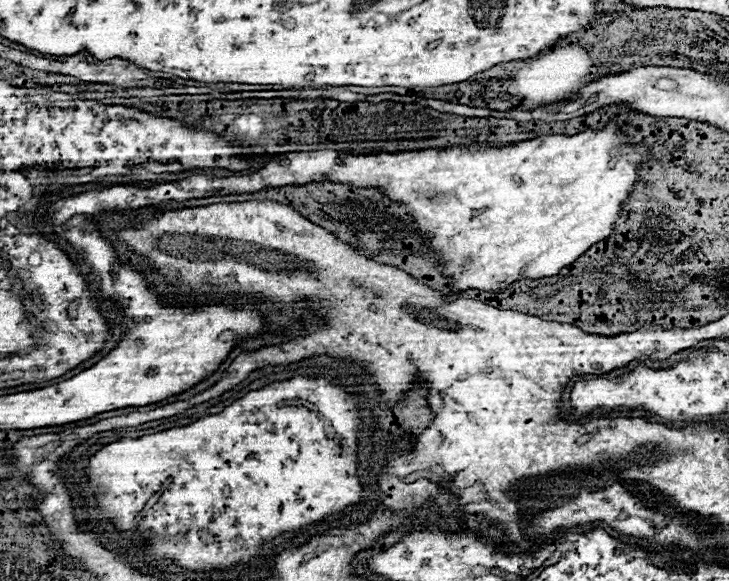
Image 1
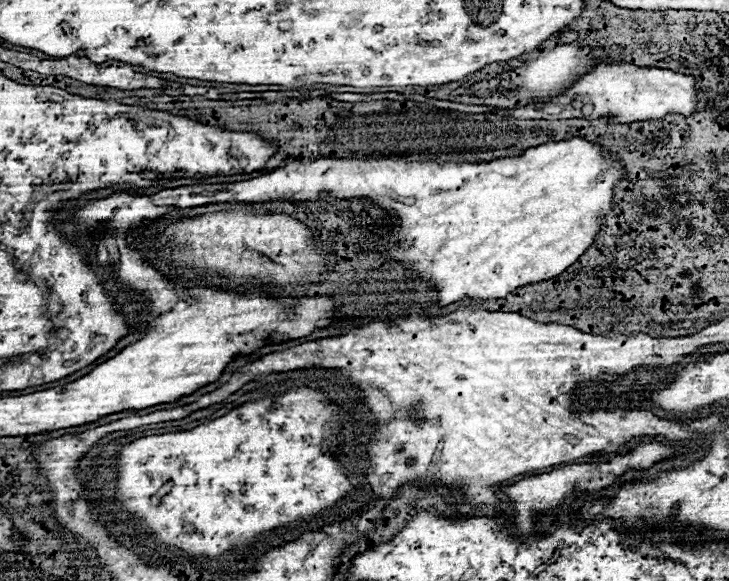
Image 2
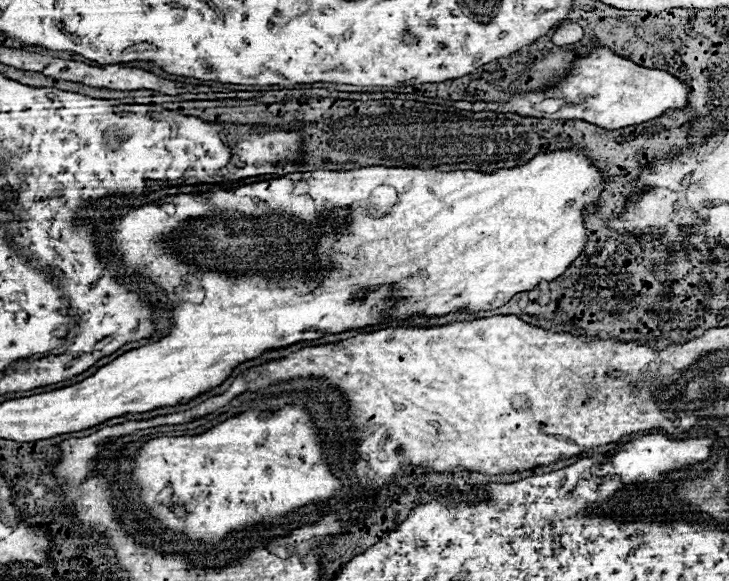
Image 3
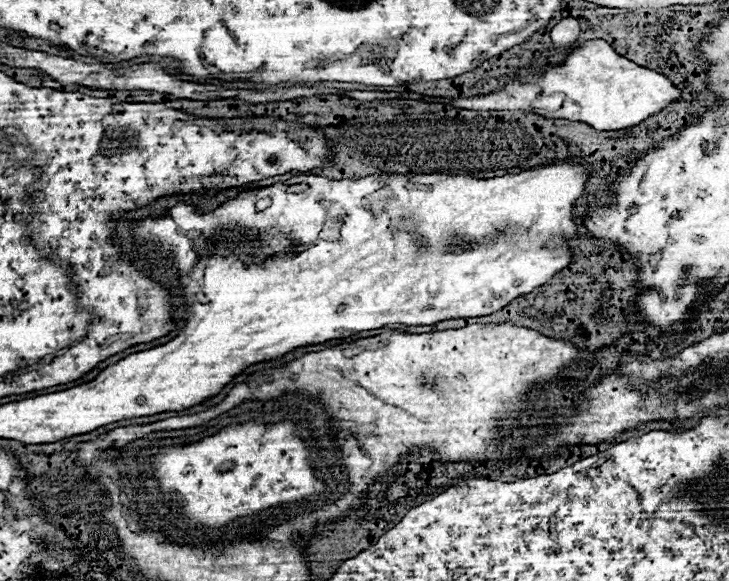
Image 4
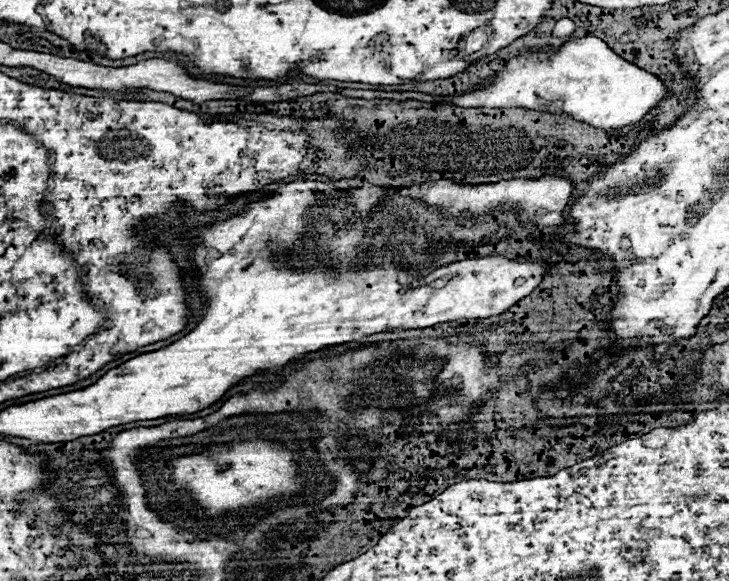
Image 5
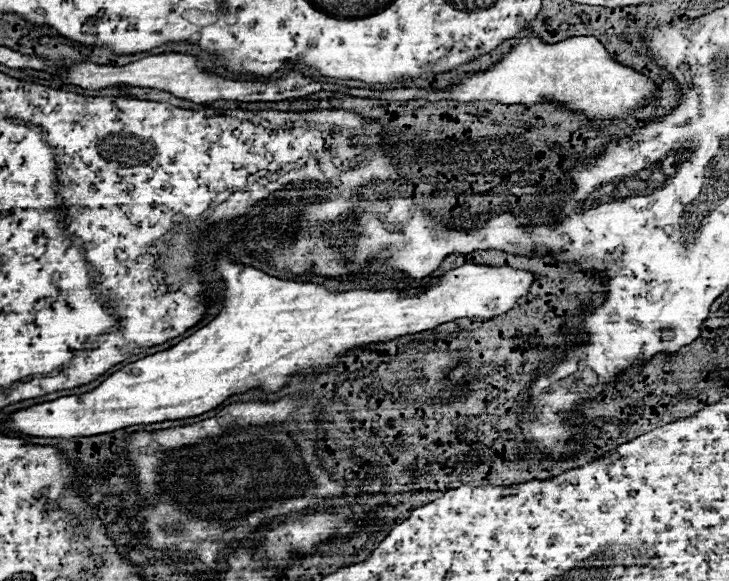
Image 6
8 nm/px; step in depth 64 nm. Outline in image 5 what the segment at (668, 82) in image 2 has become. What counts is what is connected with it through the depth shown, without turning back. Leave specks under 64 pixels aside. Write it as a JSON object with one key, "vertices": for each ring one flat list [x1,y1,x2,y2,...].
{"vertices":[[586,36,566,42,556,52,528,52,506,64,506,68,482,92,470,96,452,96,452,104,462,108,528,108,540,110,538,96,562,98,564,106,558,110,582,120,600,130,622,128,640,122,652,108,670,96,664,82,616,56,600,38]]}

